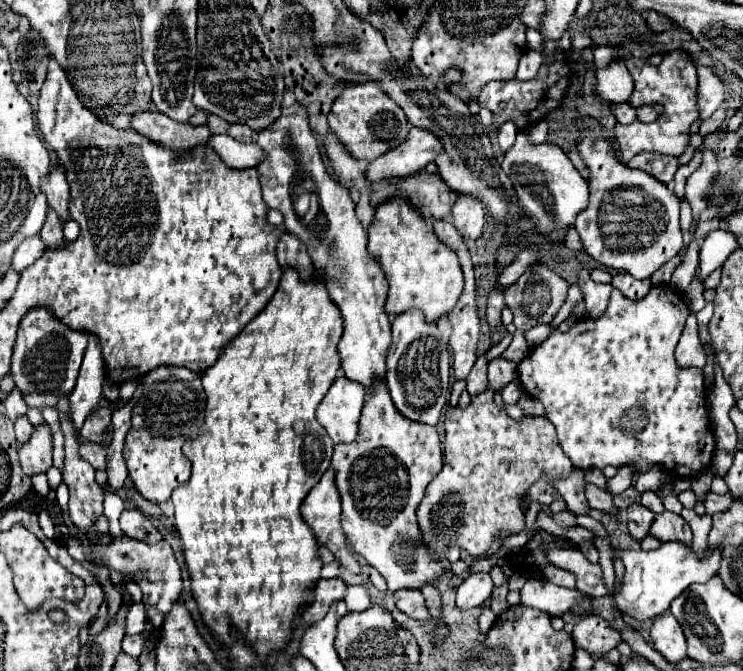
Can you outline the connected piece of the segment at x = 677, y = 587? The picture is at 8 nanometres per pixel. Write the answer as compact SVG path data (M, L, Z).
M667 541L653 551L611 547L611 559L621 559L625 565L625 577L621 581L621 587L613 595L613 603L621 605L621 611L629 613L635 619L651 619L669 609L673 597L683 593L689 585L709 581L721 567L721 555L721 547L709 547L705 555L699 557L693 547L683 541Z

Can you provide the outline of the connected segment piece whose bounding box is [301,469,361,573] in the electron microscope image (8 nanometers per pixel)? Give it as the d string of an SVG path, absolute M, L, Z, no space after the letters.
M333 469L325 471L321 481L309 491L301 505L303 521L313 531L319 545L325 545L351 573L361 573L359 563L351 555L339 523L341 499L333 485Z

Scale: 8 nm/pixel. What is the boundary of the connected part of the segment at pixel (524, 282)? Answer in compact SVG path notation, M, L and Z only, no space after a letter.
M533 263L525 269L525 273L505 289L505 303L513 313L513 323L519 331L529 331L535 325L549 323L557 315L559 307L567 299L567 281L561 279L557 273L553 273L547 265L543 263Z

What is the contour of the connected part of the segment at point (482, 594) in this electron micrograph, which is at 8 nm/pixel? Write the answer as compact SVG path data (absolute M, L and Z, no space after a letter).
M473 573L457 589L457 607L461 609L479 607L483 601L489 599L491 591L493 591L493 581L489 573Z

